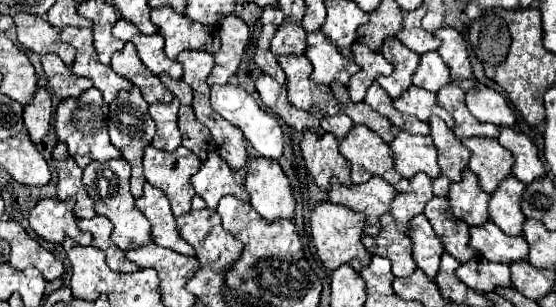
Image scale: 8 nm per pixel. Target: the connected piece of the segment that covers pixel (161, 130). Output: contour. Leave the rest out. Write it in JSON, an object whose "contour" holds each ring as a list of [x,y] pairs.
{"contour":[[[178,98],[172,102],[164,104],[152,104],[150,106],[150,116],[156,122],[156,136],[152,140],[152,146],[158,150],[174,150],[178,144],[182,144],[180,132],[178,132]]]}

